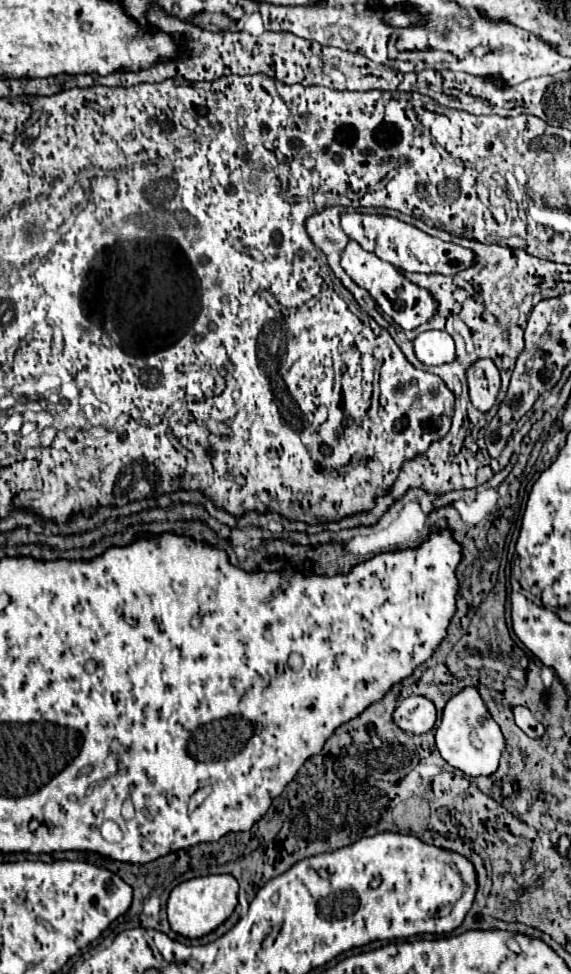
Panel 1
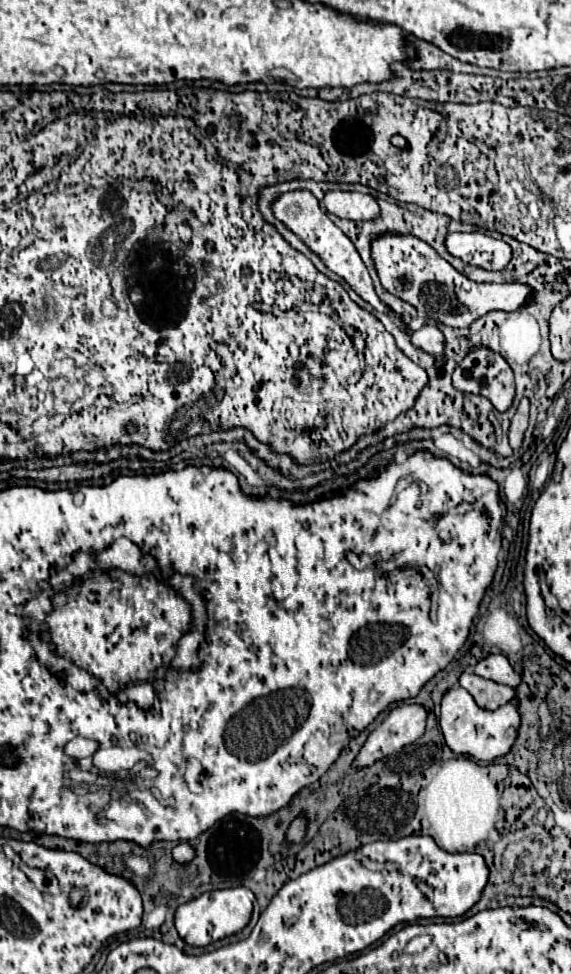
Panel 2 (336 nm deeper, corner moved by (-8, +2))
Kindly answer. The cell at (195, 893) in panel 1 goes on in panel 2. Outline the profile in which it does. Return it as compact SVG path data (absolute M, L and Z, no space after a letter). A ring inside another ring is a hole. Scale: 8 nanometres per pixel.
M231 887L231 889L217 889L211 893L203 893L197 899L191 899L177 907L175 913L175 927L179 937L189 943L191 947L205 947L213 941L239 933L251 919L255 895L247 887Z

